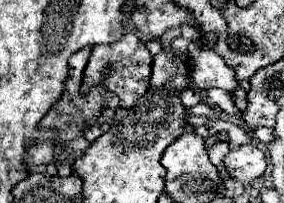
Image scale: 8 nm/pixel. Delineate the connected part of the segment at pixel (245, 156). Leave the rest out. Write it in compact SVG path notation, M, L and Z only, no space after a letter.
M240 146L230 150L224 158L224 164L232 178L240 180L244 186L250 186L258 178L262 178L266 170L266 156L258 146Z

